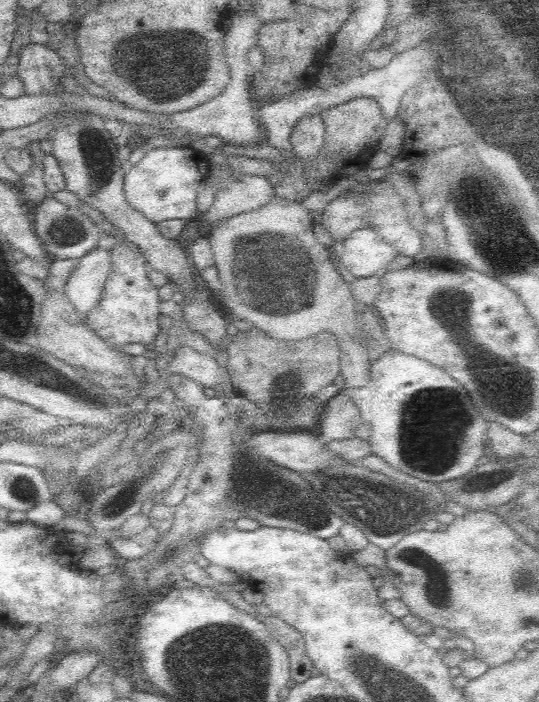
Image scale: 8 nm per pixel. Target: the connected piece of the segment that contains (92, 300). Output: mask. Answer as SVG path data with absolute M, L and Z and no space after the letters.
M92 247L77 260L63 291L82 315L97 307L112 268L112 248Z

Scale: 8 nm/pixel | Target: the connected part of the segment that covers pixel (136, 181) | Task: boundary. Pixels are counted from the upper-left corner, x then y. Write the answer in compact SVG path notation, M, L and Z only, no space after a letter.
M154 147L124 175L125 199L130 208L144 214L154 225L166 220L197 219L201 213L196 207L196 199L210 168L206 154L194 148Z

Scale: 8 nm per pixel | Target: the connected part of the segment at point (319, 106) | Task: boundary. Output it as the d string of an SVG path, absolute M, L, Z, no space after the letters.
M410 48L400 54L379 57L375 60L374 68L376 70L370 70L366 74L348 78L344 82L335 82L325 89L315 85L310 88L297 90L275 102L264 101L259 103L255 112L260 115L260 122L264 124L264 128L267 128L267 133L264 135L264 143L267 149L272 151L286 149L286 151L292 152L289 137L291 136L293 126L300 119L316 111L318 113L325 112L331 106L348 102L348 100L353 98L373 98L379 104L381 113L388 122L397 118L398 104L400 104L402 94L412 84L416 84L420 80L420 76L422 76L422 60L424 60L422 52Z

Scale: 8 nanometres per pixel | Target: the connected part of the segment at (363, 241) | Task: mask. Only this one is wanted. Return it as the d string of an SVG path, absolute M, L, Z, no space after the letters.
M372 227L355 232L342 241L343 250L339 256L350 274L356 279L366 278L394 265L397 252Z

